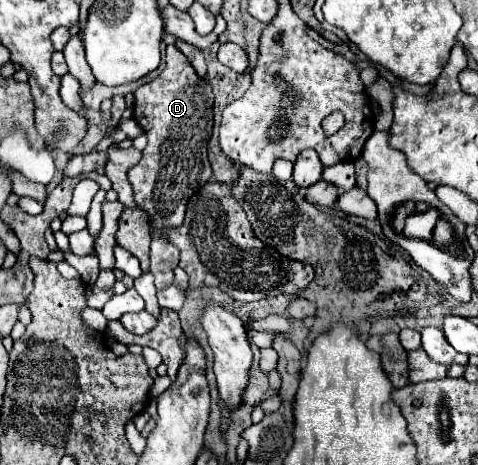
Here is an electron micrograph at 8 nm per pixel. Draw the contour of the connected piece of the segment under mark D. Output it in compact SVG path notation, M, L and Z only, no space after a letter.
M166 47L166 69L150 83L134 91L134 119L144 129L148 145L136 167L128 171L138 207L152 215L156 229L180 225L186 201L210 177L206 143L212 133L212 87L200 79L188 59L176 49Z

